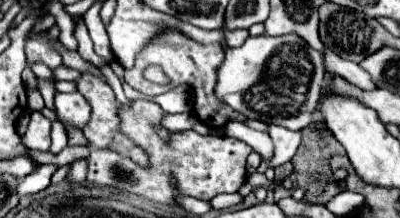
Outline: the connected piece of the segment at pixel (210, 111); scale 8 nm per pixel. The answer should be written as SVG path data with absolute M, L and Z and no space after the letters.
M162 31L162 35L158 35L158 39L152 39L150 43L146 43L146 47L138 53L138 59L136 59L136 65L132 71L126 71L128 73L128 83L132 85L138 85L138 81L132 81L134 75L140 77L142 71L148 67L148 65L160 65L164 69L164 73L170 77L170 83L160 87L160 85L154 85L150 81L146 81L142 77L142 93L148 93L148 95L160 95L160 93L166 93L170 91L172 87L176 85L190 85L192 91L194 91L194 113L198 115L200 121L204 121L208 127L224 127L230 119L238 119L238 121L246 121L244 115L236 113L234 109L230 109L228 105L222 105L216 97L214 97L214 83L216 83L216 71L220 67L224 59L224 51L222 47L214 47L214 45L202 45L202 43L194 43L194 39L186 39L186 35L182 35L182 31Z

